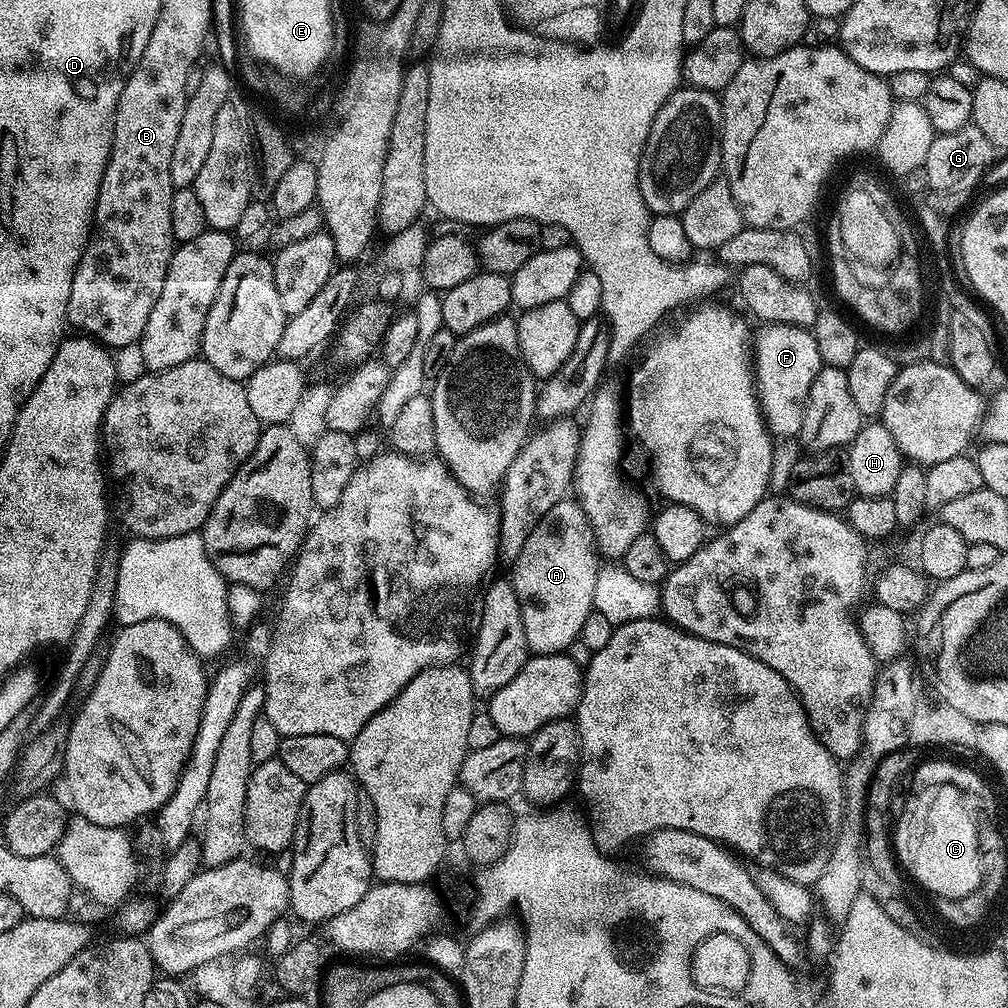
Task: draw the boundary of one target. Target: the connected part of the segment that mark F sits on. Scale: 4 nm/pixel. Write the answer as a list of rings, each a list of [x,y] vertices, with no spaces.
[[[768,324],[754,342],[754,375],[765,423],[776,438],[799,437],[810,386],[822,367],[818,342],[807,328]]]

